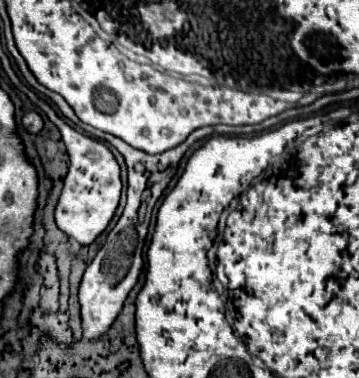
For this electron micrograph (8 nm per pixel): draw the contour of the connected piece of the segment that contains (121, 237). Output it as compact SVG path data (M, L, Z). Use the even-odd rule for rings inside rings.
M338 93L329 94L323 96L310 104L310 106L302 106L302 108L292 108L292 110L286 110L274 118L268 118L256 126L210 126L210 128L200 128L200 130L194 130L182 144L178 144L176 148L172 150L166 150L162 154L146 154L146 152L140 152L136 148L130 148L128 144L120 142L120 138L112 136L112 134L104 134L104 136L98 136L98 140L104 140L108 144L112 144L126 160L126 166L128 166L128 204L124 208L124 214L120 216L118 224L114 226L114 230L108 234L106 238L106 244L98 250L96 258L88 264L86 272L84 272L84 278L80 282L80 290L78 290L78 302L80 302L80 320L82 320L82 338L88 340L88 342L94 342L98 340L100 336L104 336L112 322L116 320L116 316L120 314L122 306L124 306L124 300L128 296L128 292L132 290L132 286L136 284L138 276L140 276L140 270L142 270L142 246L144 246L144 238L148 234L148 224L150 224L150 216L152 216L152 208L154 204L158 202L158 198L162 196L164 188L168 186L168 182L172 180L172 176L176 174L176 168L178 168L178 162L182 160L184 152L196 142L196 140L202 140L206 136L212 136L212 134L256 134L256 132L262 132L262 130L268 130L272 128L274 124L280 124L280 122L286 122L286 120L292 120L292 118L300 118L300 116L310 116L310 114L316 114L320 110L324 110L326 106L331 104L338 104L341 101L338 100Z

